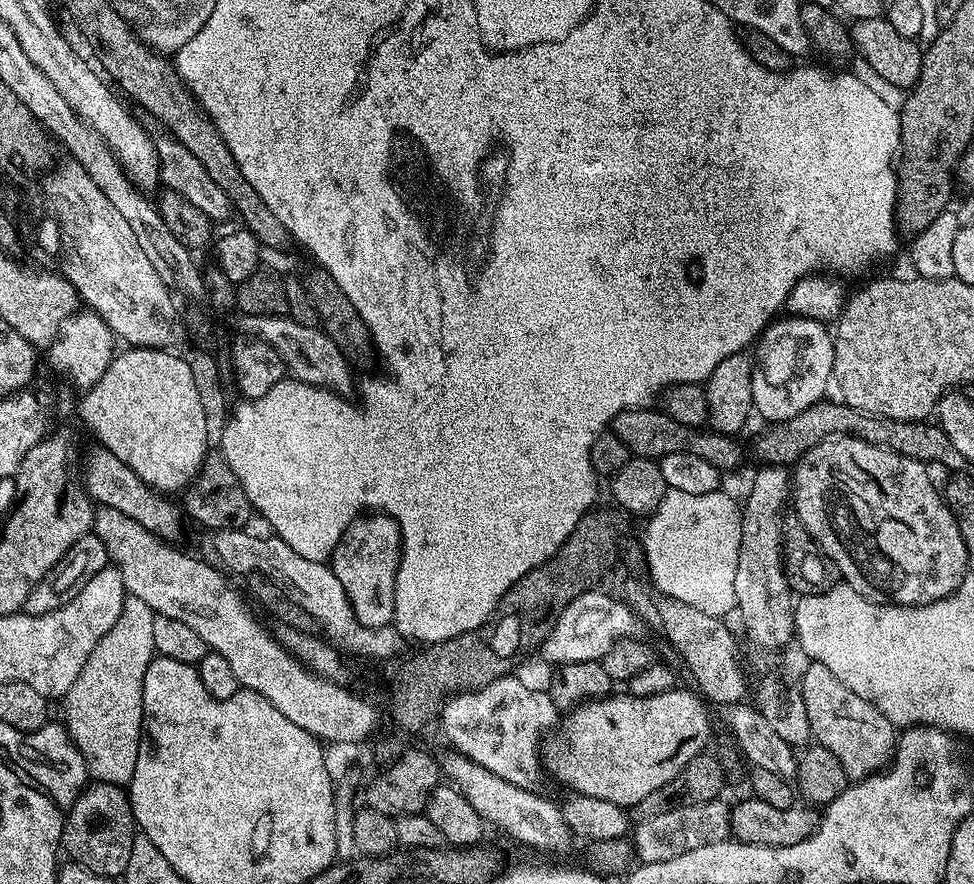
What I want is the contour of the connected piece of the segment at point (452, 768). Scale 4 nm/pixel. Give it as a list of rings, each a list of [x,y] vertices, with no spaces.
[[[448,750],[438,761],[441,773],[468,799],[470,806],[474,806],[474,810],[478,810],[480,817],[489,825],[494,824],[530,848],[542,848],[548,852],[571,850],[574,835],[570,826],[566,826],[559,803],[555,804],[554,801],[539,796],[539,791],[519,788],[498,778],[498,774],[490,774],[486,766],[478,766],[478,762],[455,750]]]

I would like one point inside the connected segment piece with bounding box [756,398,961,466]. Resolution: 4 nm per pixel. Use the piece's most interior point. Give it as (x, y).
(783, 443)

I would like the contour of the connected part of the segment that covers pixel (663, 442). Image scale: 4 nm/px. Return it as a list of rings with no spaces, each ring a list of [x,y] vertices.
[[[656,406],[635,408],[618,414],[612,419],[610,430],[628,447],[632,456],[645,456],[648,460],[659,461],[660,457],[666,454],[685,452],[698,454],[698,458],[706,458],[710,466],[727,470],[738,467],[740,459],[744,456],[736,436],[725,436],[723,432],[682,426],[682,422],[674,422],[674,418],[670,418],[667,412]]]

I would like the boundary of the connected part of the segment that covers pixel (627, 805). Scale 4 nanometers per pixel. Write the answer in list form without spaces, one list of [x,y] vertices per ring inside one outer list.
[[[683,686],[653,696],[616,695],[588,700],[571,709],[565,715],[568,717],[559,721],[554,734],[543,741],[542,763],[550,776],[556,776],[558,783],[569,788],[569,793],[606,798],[606,802],[614,802],[619,808],[628,810],[642,802],[642,798],[654,794],[654,790],[666,786],[666,782],[678,778],[684,767],[707,749],[704,747],[712,732],[712,720],[708,717],[709,705],[695,691],[687,692]]]

